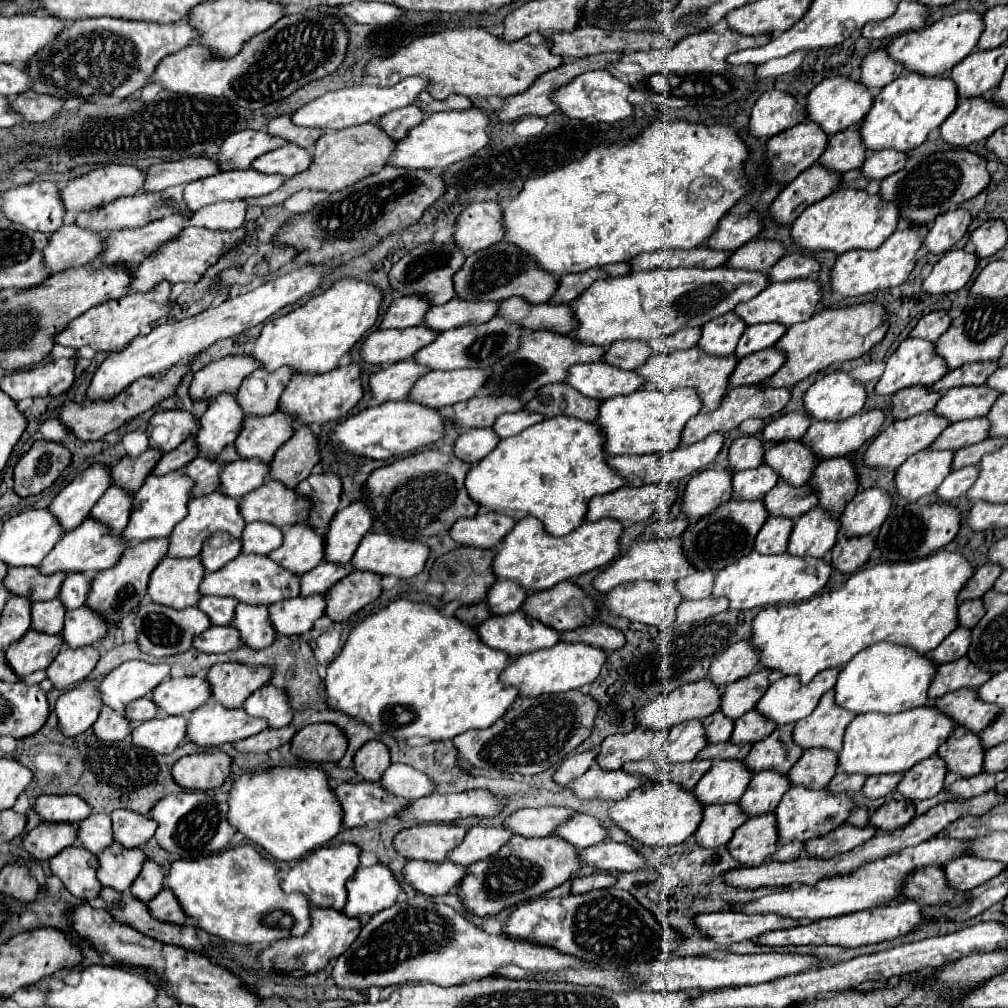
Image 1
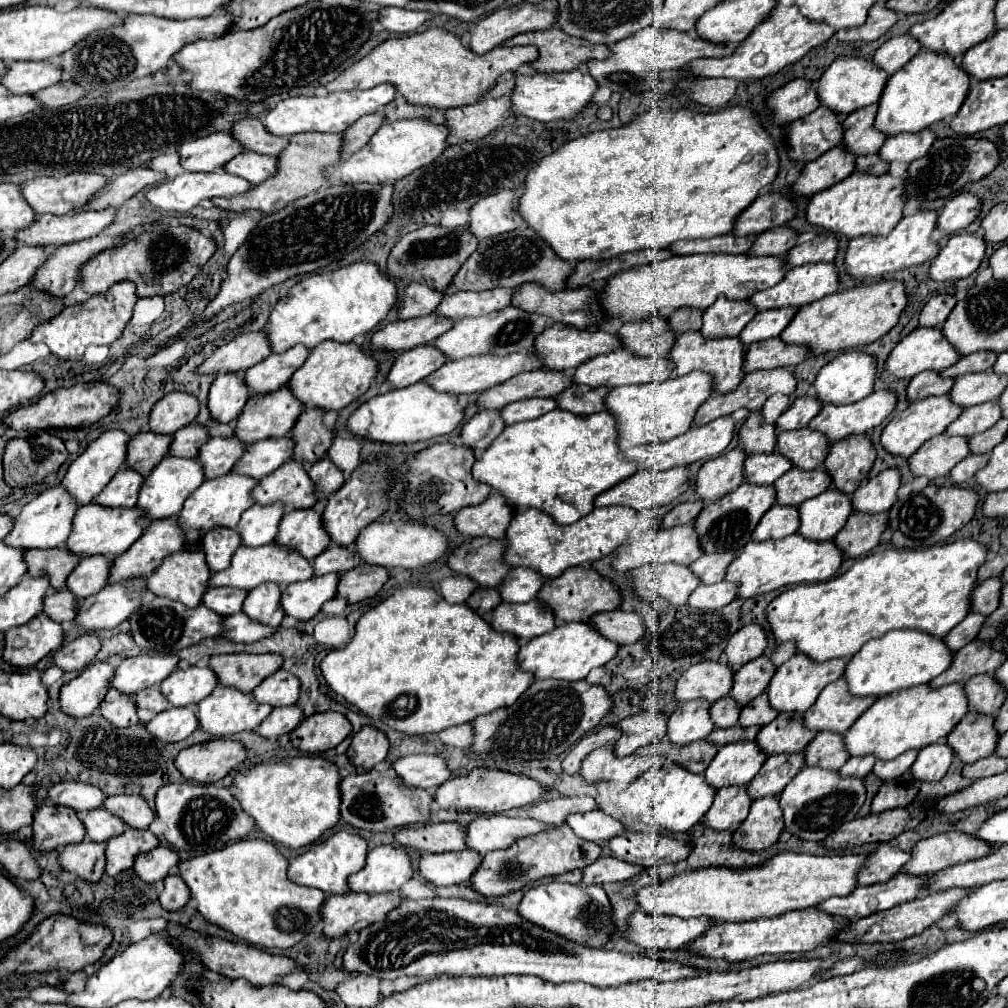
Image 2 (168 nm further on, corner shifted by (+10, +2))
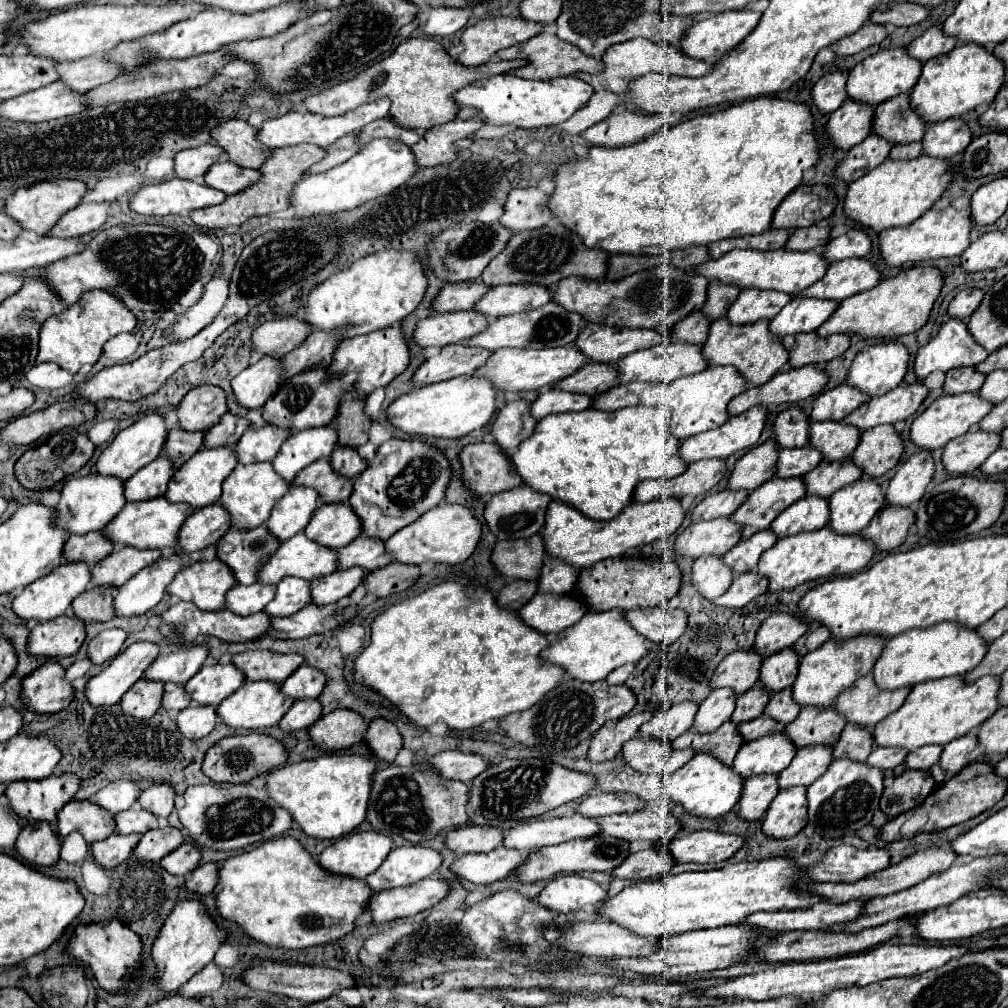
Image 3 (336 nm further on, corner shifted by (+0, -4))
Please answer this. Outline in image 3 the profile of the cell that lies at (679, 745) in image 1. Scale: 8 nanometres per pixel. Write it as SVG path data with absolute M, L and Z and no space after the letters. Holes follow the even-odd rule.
M730 688L712 690L710 696L700 704L700 710L694 722L694 730L712 732L720 728L726 720L730 720L734 708L736 708L736 694L730 692Z

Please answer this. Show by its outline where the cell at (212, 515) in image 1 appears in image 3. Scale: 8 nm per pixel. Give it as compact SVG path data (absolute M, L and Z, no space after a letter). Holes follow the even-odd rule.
M254 462L248 466L238 464L234 472L224 482L224 492L220 498L220 504L230 512L232 516L232 528L236 530L250 530L258 524L264 524L270 518L274 502L288 492L290 484L278 476L272 468L272 462Z

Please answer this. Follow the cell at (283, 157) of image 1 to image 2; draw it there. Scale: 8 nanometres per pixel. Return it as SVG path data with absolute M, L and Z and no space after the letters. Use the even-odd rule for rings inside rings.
M242 152L236 158L232 158L224 166L224 170L252 184L260 184L264 182L264 178L270 178L276 172L276 158L268 158L268 154Z

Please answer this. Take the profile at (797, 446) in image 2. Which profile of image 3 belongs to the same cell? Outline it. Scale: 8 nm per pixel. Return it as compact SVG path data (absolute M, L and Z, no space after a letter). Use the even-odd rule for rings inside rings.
M812 422L810 444L818 448L826 460L844 460L852 456L860 434L862 432L850 428L846 422Z

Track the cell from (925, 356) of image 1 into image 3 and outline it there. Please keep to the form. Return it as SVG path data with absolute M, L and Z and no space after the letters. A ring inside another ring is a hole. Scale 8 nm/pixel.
M952 318L942 324L938 336L918 350L914 372L918 378L926 378L934 370L948 372L960 366L976 366L986 360L986 356L988 352L970 338L966 322Z

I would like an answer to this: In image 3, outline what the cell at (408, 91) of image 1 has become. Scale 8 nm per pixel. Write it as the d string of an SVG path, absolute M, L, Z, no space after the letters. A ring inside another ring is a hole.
M380 98L376 102L358 106L358 108L350 110L350 112L346 112L342 116L332 116L332 118L318 116L318 114L312 114L312 112L288 112L288 114L284 114L280 118L266 120L262 124L262 128L258 130L258 140L266 148L282 148L282 146L298 146L298 144L316 144L320 148L326 148L332 142L336 142L338 138L348 136L348 134L356 134L366 124L370 124L374 120L380 120L380 118L386 118L388 116L388 108L390 108L390 100L388 98Z

